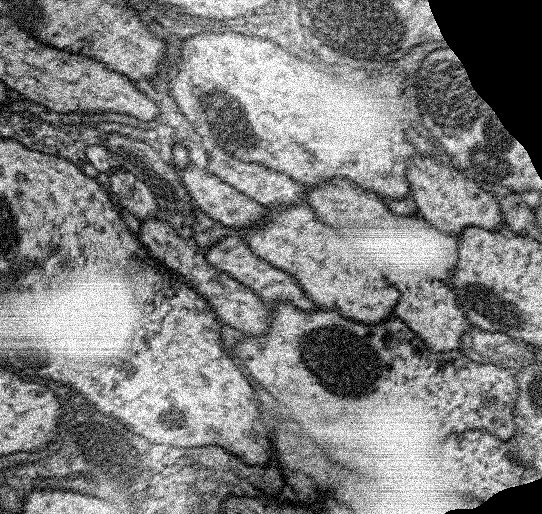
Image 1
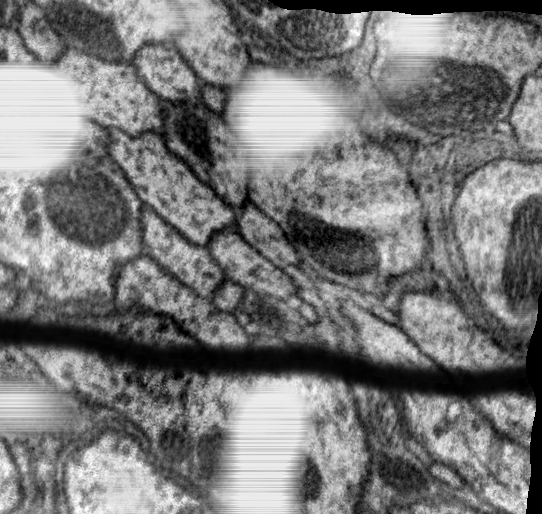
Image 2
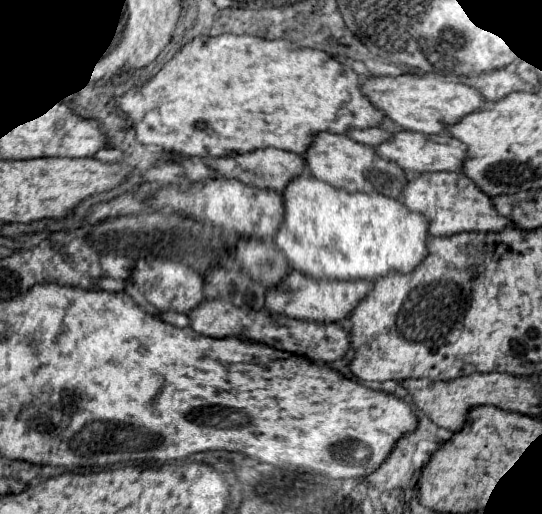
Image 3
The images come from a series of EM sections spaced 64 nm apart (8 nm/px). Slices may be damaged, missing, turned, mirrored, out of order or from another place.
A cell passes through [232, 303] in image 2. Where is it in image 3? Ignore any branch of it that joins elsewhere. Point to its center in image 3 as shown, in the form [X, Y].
[269, 268]

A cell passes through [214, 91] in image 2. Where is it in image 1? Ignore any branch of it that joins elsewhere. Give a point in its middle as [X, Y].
[408, 207]

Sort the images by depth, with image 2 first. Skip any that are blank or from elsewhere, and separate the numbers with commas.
2, 1, 3

